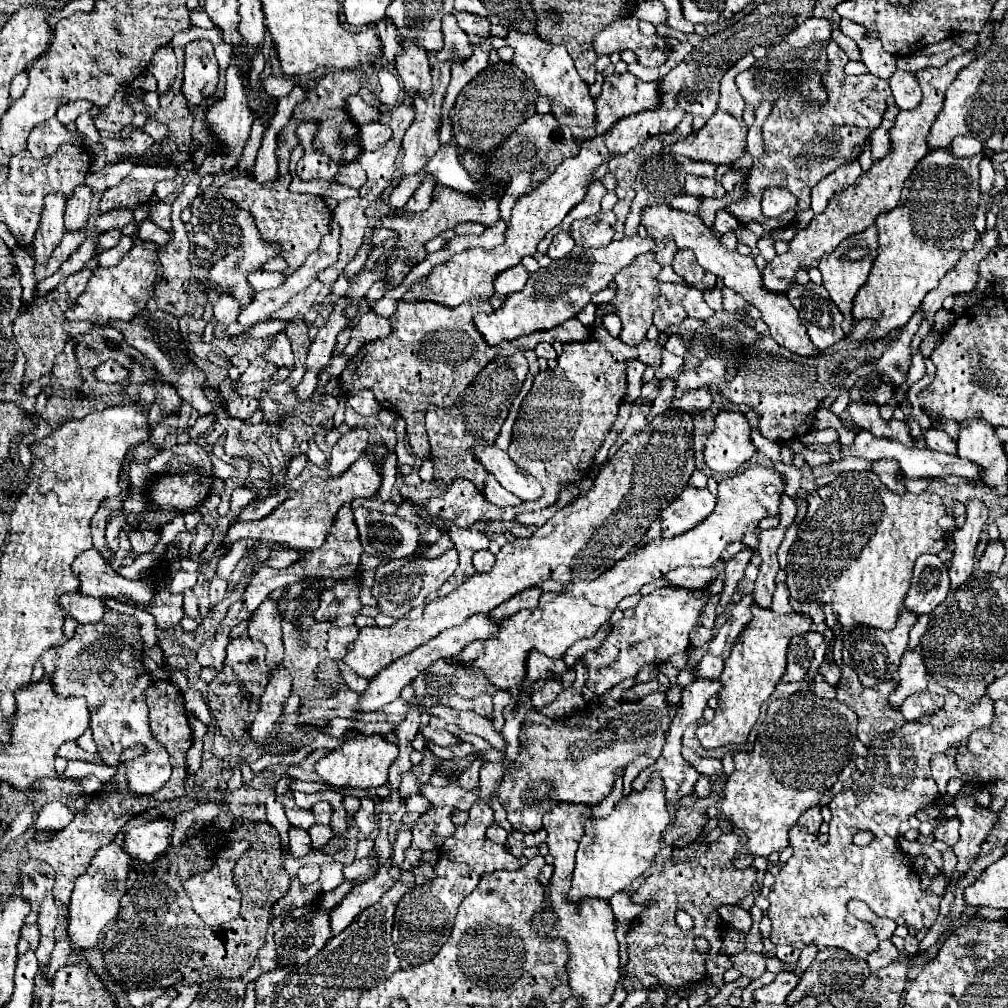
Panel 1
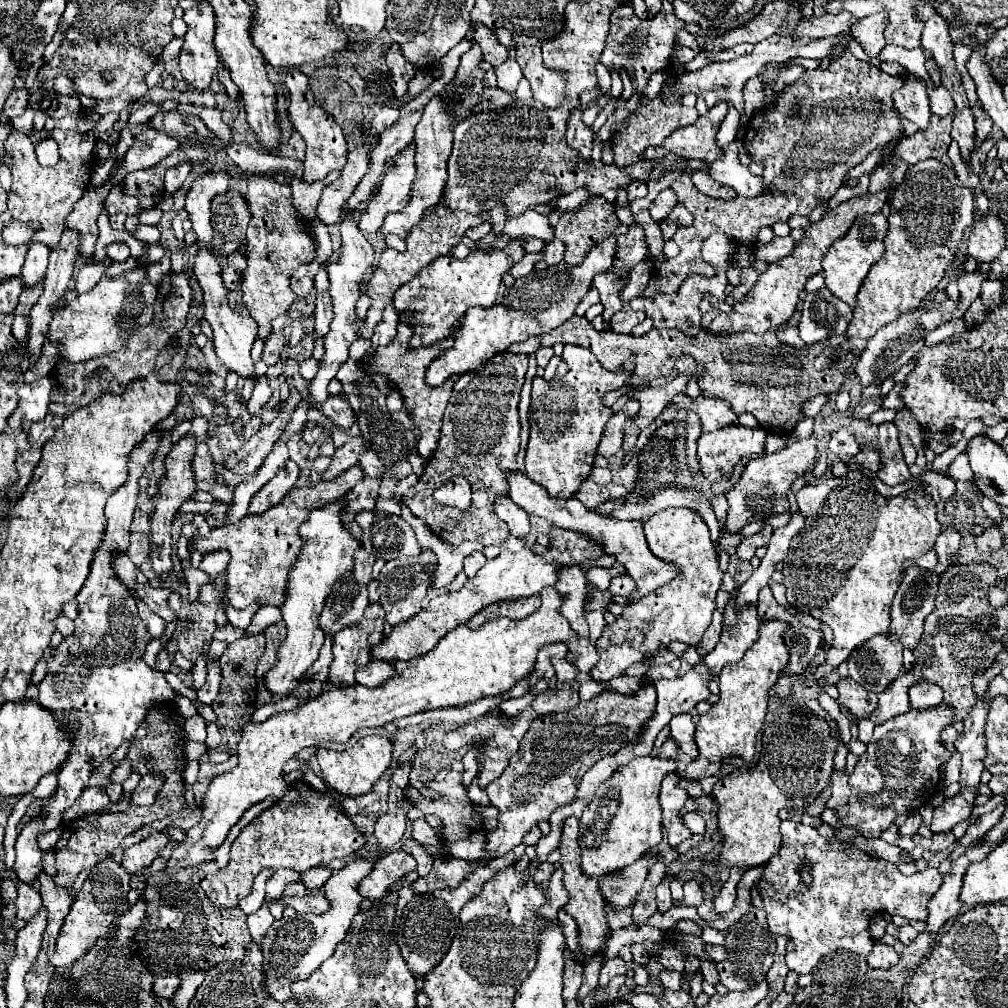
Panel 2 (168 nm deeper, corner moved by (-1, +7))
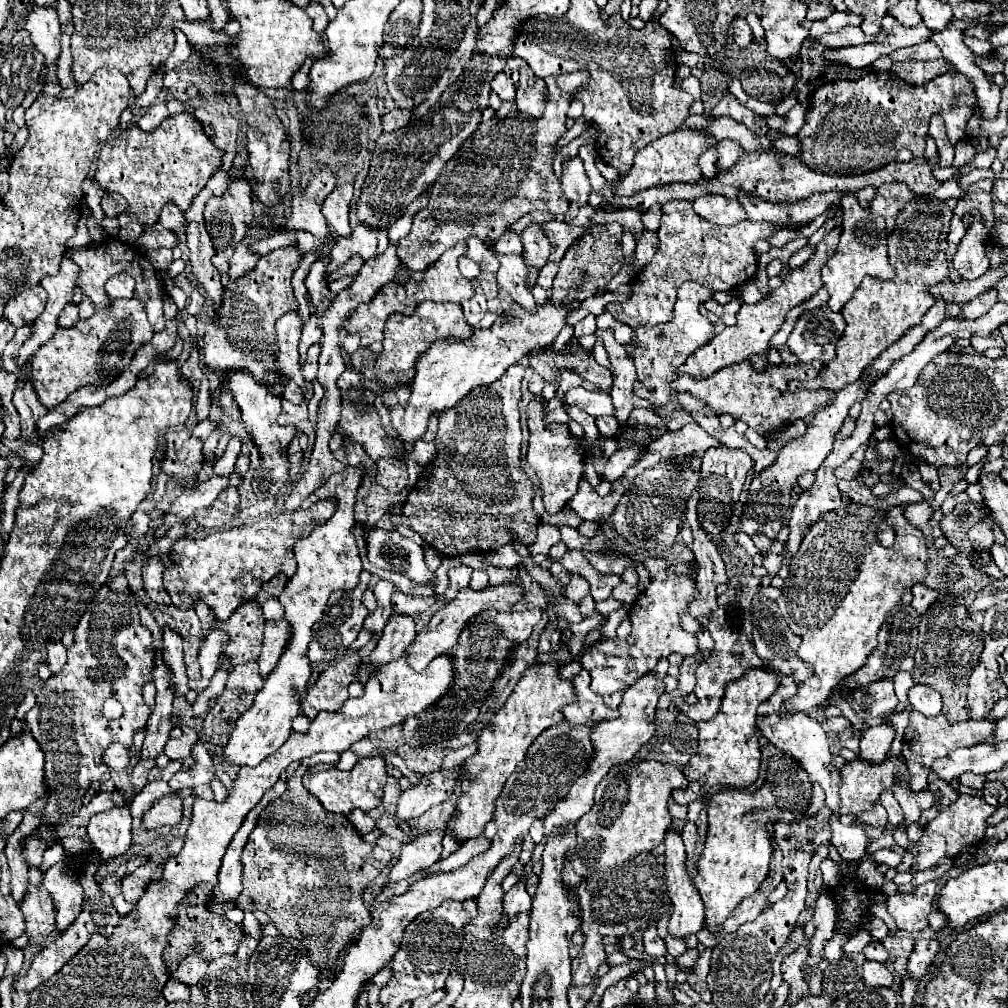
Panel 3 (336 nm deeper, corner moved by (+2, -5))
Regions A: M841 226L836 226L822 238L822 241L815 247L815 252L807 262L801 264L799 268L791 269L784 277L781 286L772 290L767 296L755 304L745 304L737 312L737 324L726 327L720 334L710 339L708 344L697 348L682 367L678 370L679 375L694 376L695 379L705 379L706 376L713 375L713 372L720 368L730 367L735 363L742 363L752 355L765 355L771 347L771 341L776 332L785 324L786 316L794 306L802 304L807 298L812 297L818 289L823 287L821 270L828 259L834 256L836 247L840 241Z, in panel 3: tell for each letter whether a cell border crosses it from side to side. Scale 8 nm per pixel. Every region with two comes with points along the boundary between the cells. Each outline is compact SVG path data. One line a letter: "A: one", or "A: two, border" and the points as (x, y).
A: one

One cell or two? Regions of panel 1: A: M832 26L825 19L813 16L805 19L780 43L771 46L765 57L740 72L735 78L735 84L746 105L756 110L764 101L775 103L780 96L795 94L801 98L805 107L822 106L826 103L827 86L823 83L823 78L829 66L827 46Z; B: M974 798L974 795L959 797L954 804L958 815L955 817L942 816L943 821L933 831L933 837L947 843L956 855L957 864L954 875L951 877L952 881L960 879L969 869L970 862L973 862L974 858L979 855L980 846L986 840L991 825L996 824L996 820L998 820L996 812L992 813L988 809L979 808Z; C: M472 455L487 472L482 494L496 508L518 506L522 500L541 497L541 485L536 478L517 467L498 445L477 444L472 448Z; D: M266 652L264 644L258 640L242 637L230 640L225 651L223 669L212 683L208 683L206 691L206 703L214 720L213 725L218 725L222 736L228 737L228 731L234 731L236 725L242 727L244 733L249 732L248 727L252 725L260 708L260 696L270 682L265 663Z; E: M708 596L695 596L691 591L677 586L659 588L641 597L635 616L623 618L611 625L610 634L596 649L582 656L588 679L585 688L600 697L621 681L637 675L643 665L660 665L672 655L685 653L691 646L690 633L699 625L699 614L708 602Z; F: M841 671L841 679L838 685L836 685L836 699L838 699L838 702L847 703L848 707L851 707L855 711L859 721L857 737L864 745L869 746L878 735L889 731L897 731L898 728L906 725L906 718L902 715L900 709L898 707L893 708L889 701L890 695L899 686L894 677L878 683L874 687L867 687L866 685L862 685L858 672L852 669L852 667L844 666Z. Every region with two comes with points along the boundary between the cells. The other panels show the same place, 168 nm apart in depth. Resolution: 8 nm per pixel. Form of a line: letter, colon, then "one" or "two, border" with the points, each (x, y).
A: one
B: two, border (957, 815), (960, 821), (958, 838), (951, 848)
C: two, border (487, 472), (490, 472), (505, 488), (521, 500)
D: one
E: one
F: one

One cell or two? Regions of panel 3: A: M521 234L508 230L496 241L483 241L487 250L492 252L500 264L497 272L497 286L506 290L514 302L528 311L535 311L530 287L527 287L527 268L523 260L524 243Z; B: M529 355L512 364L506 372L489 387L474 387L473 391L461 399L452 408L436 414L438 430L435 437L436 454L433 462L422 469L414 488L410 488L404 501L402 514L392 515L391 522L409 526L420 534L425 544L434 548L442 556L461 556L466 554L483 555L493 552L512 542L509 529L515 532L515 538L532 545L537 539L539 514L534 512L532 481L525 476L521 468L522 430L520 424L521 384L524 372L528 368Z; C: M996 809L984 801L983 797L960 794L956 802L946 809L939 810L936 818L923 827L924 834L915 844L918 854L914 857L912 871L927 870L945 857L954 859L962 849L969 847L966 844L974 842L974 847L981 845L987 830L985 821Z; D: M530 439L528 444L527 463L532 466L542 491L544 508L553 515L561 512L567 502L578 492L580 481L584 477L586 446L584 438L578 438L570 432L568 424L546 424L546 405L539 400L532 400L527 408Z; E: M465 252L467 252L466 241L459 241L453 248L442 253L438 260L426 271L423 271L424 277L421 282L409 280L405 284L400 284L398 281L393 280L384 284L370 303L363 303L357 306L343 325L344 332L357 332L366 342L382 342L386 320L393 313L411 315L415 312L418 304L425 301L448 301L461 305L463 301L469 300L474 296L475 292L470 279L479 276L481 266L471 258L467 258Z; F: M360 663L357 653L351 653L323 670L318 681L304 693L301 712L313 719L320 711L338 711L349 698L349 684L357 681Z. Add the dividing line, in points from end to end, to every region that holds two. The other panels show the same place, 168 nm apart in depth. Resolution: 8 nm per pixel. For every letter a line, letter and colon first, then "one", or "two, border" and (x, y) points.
A: two, border (496, 241), (493, 245), (499, 253), (517, 253), (522, 255)
B: one
C: one
D: one
E: two, border (464, 255), (457, 260), (457, 267), (469, 279)
F: one

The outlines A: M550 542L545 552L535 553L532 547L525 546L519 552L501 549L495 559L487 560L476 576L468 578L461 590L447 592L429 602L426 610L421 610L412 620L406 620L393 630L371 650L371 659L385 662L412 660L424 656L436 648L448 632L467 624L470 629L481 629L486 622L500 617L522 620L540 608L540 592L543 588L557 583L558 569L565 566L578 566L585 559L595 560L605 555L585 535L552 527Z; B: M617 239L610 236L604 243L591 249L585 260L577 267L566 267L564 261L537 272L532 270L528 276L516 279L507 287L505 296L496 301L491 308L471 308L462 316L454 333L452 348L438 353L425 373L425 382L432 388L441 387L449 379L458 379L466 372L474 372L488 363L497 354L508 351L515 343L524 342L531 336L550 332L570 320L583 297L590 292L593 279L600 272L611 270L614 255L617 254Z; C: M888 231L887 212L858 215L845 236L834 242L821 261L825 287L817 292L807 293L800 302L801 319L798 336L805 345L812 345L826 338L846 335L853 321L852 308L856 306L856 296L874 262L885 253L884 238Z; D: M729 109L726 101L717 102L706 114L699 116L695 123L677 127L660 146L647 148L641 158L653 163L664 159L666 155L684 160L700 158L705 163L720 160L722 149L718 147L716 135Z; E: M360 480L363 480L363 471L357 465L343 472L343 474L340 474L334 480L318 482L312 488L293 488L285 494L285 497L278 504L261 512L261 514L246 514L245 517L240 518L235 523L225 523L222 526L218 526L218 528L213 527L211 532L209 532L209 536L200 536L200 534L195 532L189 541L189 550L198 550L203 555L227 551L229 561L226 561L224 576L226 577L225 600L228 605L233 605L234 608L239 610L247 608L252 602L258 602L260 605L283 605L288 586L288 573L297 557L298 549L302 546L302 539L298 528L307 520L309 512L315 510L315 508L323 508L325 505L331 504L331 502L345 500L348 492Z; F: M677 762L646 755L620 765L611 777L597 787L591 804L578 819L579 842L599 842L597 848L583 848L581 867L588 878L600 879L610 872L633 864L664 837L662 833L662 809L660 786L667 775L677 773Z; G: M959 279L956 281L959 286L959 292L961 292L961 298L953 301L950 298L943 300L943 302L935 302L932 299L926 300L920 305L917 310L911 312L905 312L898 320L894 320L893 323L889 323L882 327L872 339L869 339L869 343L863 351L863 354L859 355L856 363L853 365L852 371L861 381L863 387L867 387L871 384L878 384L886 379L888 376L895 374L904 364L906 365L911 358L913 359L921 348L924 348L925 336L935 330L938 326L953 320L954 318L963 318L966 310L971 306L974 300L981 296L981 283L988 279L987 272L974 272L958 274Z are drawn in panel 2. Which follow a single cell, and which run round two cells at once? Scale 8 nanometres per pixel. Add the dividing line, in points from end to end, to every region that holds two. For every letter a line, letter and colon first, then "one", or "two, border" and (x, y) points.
A: two, border (539, 595), (533, 594), (519, 598), (501, 599), (482, 607), (467, 623)
B: one
C: two, border (825, 287), (838, 297), (851, 308)
D: one
E: one
F: one
G: one

